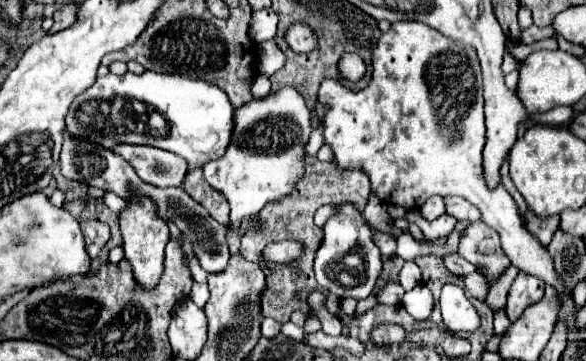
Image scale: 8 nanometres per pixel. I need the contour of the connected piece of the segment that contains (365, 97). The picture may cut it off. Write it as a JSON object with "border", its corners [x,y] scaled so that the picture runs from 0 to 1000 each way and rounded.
{"border":[[[671,61],[667,78],[650,94],[647,105],[647,122],[643,133],[633,144],[633,177],[637,177],[637,199],[633,199],[633,222],[623,244],[609,249],[609,244],[596,244],[589,238],[582,222],[575,216],[555,216],[548,227],[548,244],[544,244],[544,277],[561,288],[565,305],[555,316],[555,399],[561,399],[572,421],[572,454],[578,465],[606,465],[606,471],[619,471],[626,476],[630,499],[633,499],[633,515],[637,526],[647,537],[647,543],[667,543],[667,548],[650,548],[657,554],[660,565],[674,565],[674,571],[688,571],[695,582],[705,582],[705,576],[715,576],[718,560],[725,560],[729,548],[735,543],[787,543],[794,554],[800,554],[807,571],[817,576],[821,587],[821,604],[828,620],[834,620],[838,632],[845,632],[855,654],[855,681],[862,693],[862,704],[869,709],[872,731],[882,737],[886,748],[906,759],[906,765],[916,765],[923,770],[927,781],[940,787],[951,809],[961,803],[961,781],[951,770],[947,748],[944,748],[944,720],[937,709],[937,698],[920,681],[920,670],[903,648],[903,637],[896,632],[896,620],[889,615],[886,604],[886,587],[882,587],[882,571],[879,571],[879,554],[869,543],[869,532],[858,521],[858,515],[848,515],[845,526],[834,526],[831,510],[828,510],[828,493],[824,493],[824,443],[821,443],[821,421],[824,421],[824,404],[828,404],[828,321],[824,321],[824,233],[821,233],[821,188],[817,188],[817,161],[814,161],[814,144],[804,133],[804,127],[790,127],[783,116],[773,116],[770,105],[759,105],[749,83],[735,78],[735,72],[725,72],[718,61]]]}

